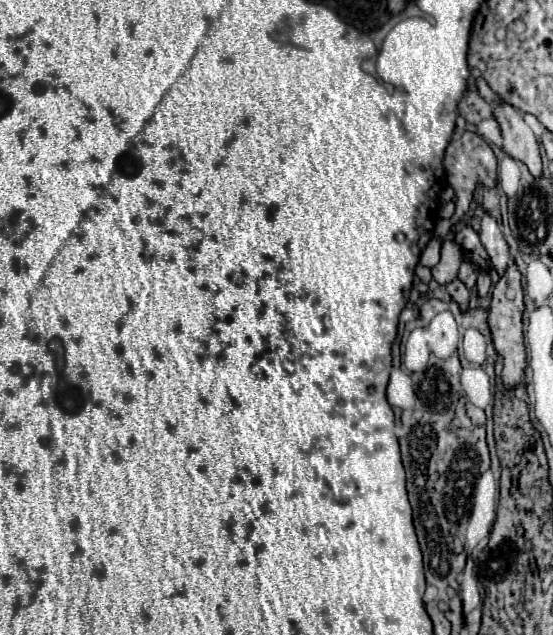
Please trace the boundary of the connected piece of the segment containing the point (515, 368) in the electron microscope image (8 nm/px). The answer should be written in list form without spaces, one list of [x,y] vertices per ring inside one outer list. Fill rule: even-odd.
[[[510,261],[506,273],[500,277],[500,281],[496,283],[496,289],[492,291],[492,301],[490,301],[490,311],[488,311],[488,327],[492,333],[492,343],[494,343],[496,353],[504,359],[500,377],[502,377],[506,389],[514,389],[522,381],[522,375],[526,369],[522,313],[524,313],[524,293],[522,293],[522,285],[520,285],[520,273],[518,273],[514,261]]]

